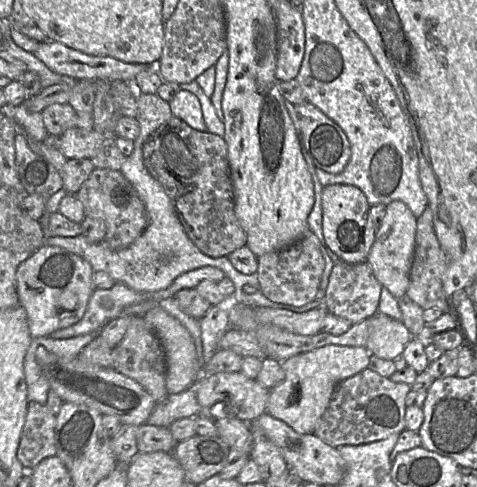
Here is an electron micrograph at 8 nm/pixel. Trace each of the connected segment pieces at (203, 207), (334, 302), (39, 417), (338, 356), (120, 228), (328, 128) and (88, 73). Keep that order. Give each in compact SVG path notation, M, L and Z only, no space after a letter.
M172 116L153 131L142 147L143 163L171 199L183 229L195 246L213 258L246 246L247 236L234 211L234 192L223 137L202 132Z
M366 262L334 263L326 290L325 304L329 313L344 318L352 324L360 323L378 313L382 285L375 277L371 266Z
M29 402L17 450L17 458L26 470L43 459L56 456L56 415L46 405Z
M327 345L281 361L285 378L270 389L267 412L298 433L313 434L338 384L368 368L370 355L365 347Z
M94 169L74 195L82 203L86 216L104 220L106 234L103 241L112 250L118 251L127 248L148 225L148 215L143 202L120 171Z
M309 102L289 105L289 113L300 141L316 168L332 174L342 172L351 156L350 144L342 128Z
M49 40L40 43L39 47L33 52L33 54L53 72L66 78L76 80L120 80L133 84L133 81L138 74L149 67L155 67L143 64L125 63L107 56L88 55L62 43Z

